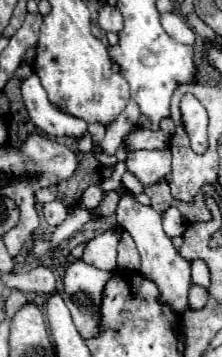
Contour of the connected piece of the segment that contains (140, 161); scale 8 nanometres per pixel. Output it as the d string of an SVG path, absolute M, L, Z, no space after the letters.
M168 148L162 150L134 150L126 156L126 168L132 172L142 186L152 186L172 180L172 154Z

